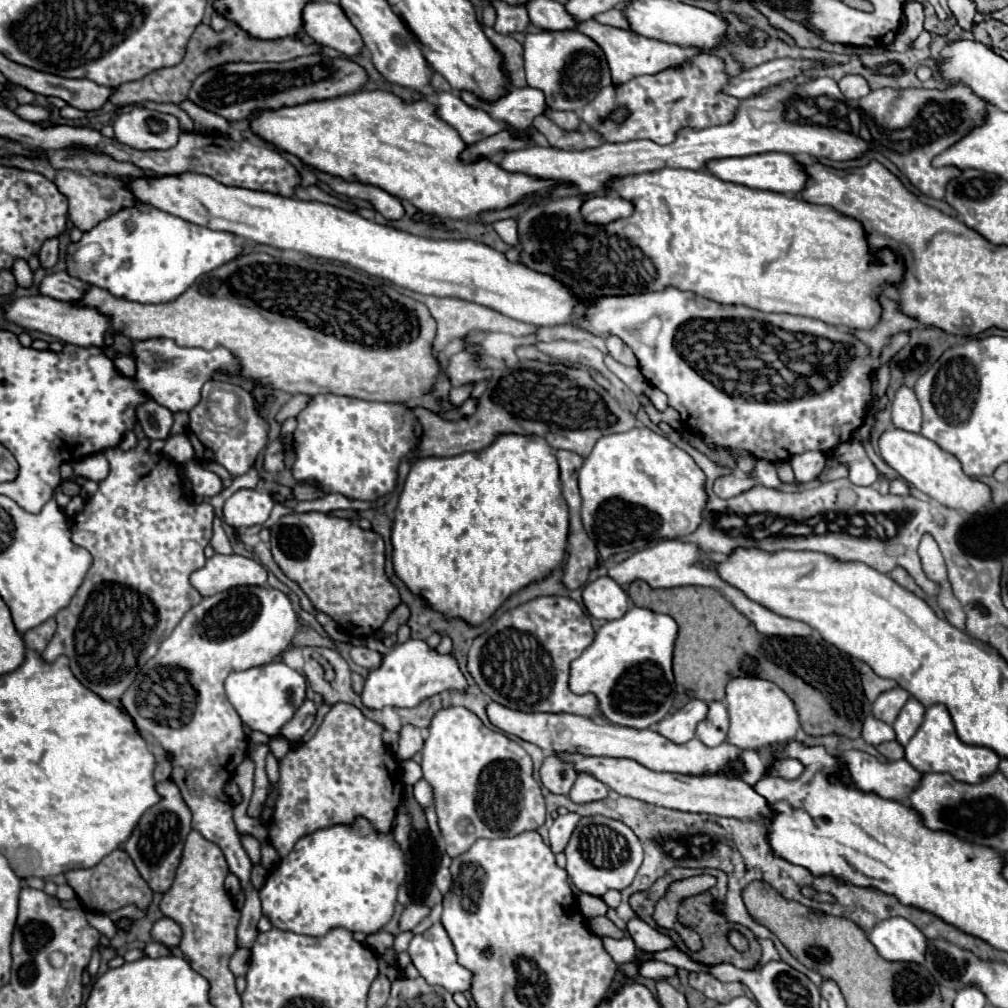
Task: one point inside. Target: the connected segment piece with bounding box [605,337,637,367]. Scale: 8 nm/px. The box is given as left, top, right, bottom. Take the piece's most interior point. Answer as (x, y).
(618, 350)

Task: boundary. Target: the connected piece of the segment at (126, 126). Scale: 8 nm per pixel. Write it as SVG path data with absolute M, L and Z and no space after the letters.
M135 107L131 113L121 113L113 123L115 139L133 149L171 149L181 133L179 121L173 115Z

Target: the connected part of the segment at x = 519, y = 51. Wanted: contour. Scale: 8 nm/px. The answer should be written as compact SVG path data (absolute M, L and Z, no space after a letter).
M483 27L483 31L491 39L491 43L503 53L505 69L511 75L511 85L513 87L527 85L527 79L523 77L523 45L519 41L515 41L511 35L501 35L501 33L493 31L491 27Z

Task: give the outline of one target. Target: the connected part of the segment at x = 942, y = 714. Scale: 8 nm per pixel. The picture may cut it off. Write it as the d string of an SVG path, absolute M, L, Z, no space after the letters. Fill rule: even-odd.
M931 705L925 713L925 719L917 733L905 747L905 759L921 773L949 773L957 781L977 783L993 775L999 765L999 755L993 749L981 749L977 745L963 743L953 727L949 711L945 705Z

